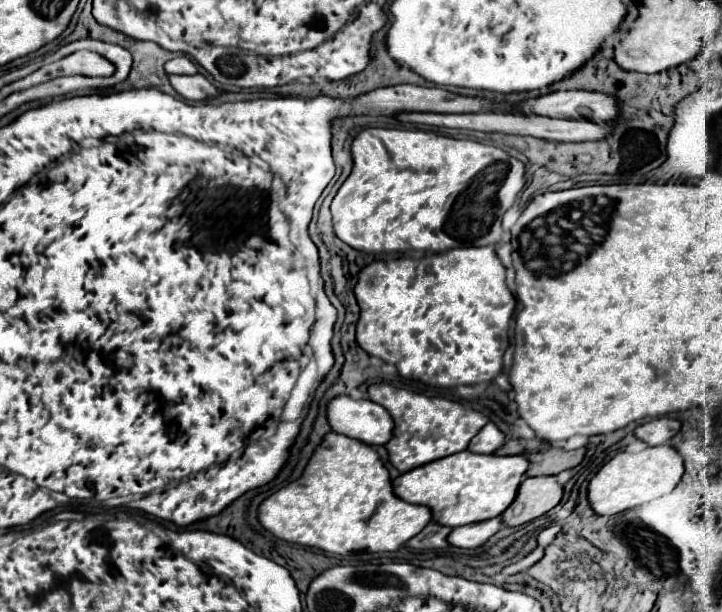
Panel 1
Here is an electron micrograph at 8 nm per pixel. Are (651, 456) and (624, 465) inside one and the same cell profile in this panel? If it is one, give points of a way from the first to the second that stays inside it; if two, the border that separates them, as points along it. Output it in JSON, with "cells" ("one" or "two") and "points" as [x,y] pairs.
{"cells":"one","points":[[639,460]]}

